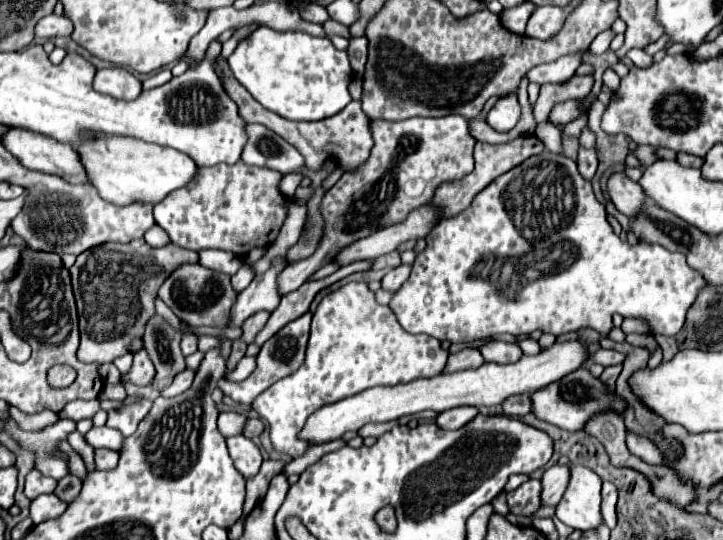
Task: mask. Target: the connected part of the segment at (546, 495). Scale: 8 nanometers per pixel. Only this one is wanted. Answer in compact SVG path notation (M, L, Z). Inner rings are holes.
M570 464L566 466L552 466L544 472L542 476L542 494L540 494L540 502L542 506L556 506L568 486L568 470Z

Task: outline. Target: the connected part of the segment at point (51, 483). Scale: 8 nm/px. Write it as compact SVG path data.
M36 468L26 476L26 488L24 488L24 494L34 500L38 498L40 494L52 494L56 488L56 480L54 478L46 478L42 476Z

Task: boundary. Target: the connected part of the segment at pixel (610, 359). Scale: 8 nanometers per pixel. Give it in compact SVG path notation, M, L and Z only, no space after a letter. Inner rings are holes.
M596 350L590 354L590 362L598 362L602 366L612 366L612 364L622 364L626 360L626 354L616 352L616 350Z

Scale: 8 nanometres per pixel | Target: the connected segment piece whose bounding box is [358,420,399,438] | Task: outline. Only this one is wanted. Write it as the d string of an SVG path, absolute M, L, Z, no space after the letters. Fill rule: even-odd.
M398 420L390 421L388 423L370 423L363 426L359 431L358 435L362 438L366 437L380 437L382 434L389 432L392 428L399 426Z

